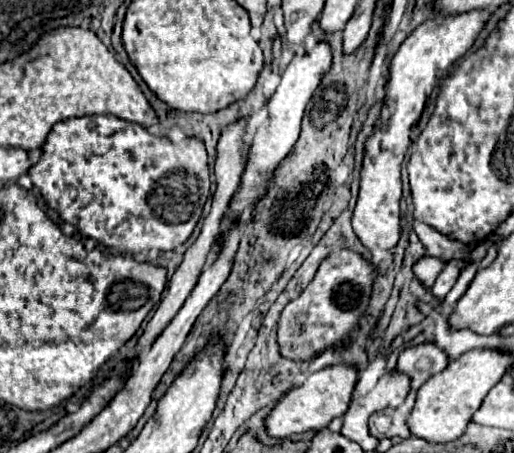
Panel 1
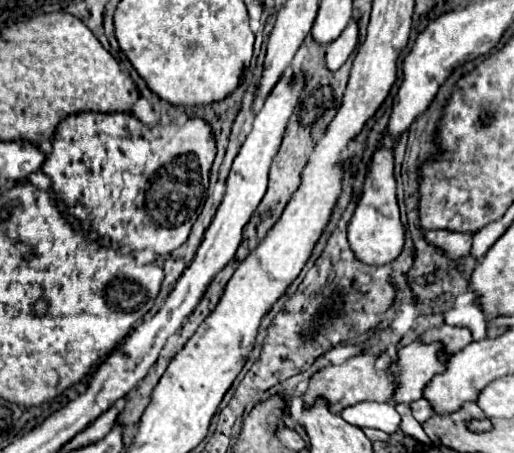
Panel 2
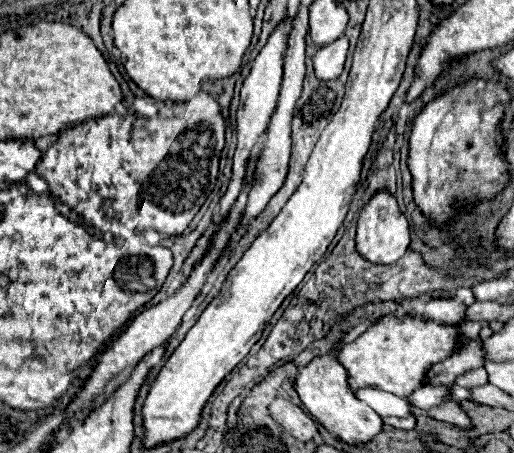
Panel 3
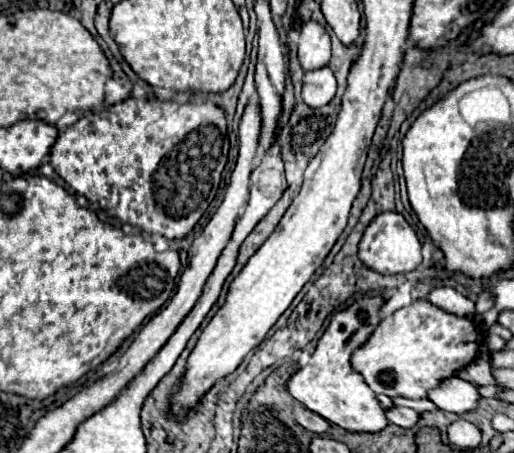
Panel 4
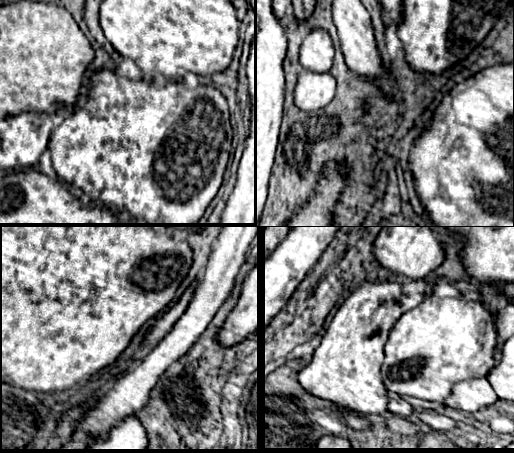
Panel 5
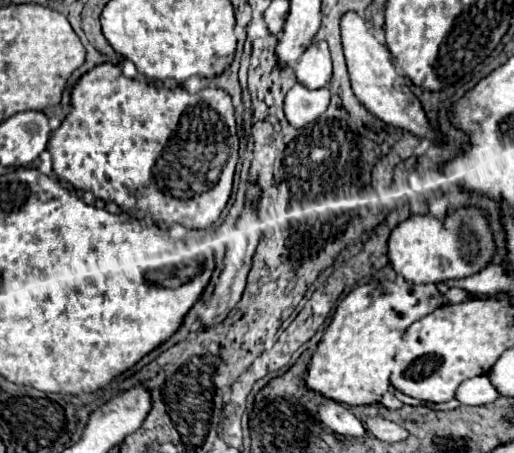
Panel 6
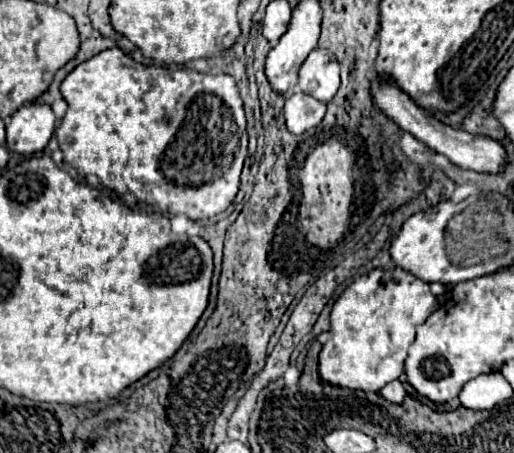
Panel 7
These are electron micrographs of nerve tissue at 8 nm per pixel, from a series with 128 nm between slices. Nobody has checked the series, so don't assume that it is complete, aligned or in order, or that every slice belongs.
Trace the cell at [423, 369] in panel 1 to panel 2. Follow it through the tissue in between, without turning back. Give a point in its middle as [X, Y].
[455, 339]

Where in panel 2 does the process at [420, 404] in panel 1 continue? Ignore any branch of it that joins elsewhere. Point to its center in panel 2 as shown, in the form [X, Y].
[468, 373]

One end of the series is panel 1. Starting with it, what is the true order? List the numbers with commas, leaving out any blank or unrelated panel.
1, 2, 3, 4, 5, 6, 7

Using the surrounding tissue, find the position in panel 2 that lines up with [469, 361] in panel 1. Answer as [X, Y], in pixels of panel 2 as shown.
[468, 359]

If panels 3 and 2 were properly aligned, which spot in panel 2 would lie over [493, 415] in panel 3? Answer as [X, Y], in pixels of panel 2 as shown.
[482, 424]

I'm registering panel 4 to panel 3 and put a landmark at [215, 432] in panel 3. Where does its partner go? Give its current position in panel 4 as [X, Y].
[219, 444]

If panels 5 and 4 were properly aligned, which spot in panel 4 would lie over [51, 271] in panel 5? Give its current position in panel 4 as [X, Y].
[57, 272]

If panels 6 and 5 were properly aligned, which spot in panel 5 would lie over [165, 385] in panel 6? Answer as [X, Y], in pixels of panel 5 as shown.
[163, 382]

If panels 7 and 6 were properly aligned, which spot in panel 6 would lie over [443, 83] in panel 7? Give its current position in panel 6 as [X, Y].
[439, 81]

